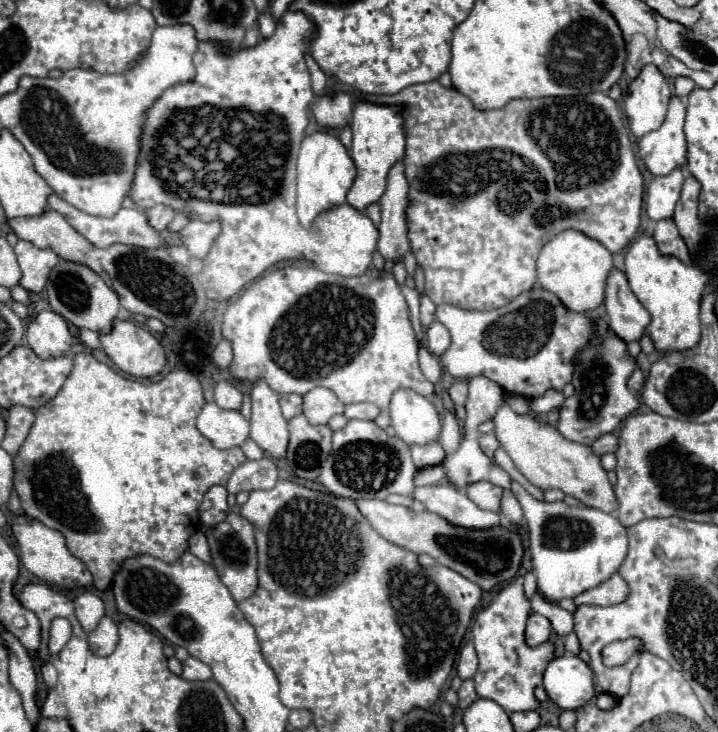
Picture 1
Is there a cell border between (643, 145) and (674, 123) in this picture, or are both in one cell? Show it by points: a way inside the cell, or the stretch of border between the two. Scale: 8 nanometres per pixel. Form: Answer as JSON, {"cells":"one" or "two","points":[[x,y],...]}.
{"cells":"one","points":[[661,138]]}

